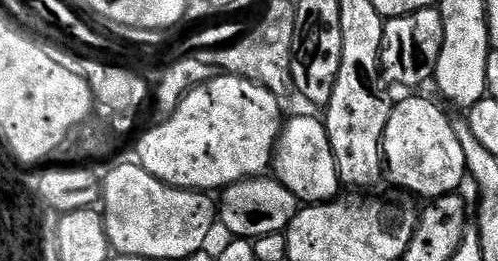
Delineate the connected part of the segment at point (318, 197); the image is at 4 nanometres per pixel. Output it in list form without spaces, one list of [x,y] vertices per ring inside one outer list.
[[[295,116],[284,123],[273,157],[273,176],[307,206],[326,204],[340,195],[341,181],[337,162],[329,142],[326,123],[322,119]]]

